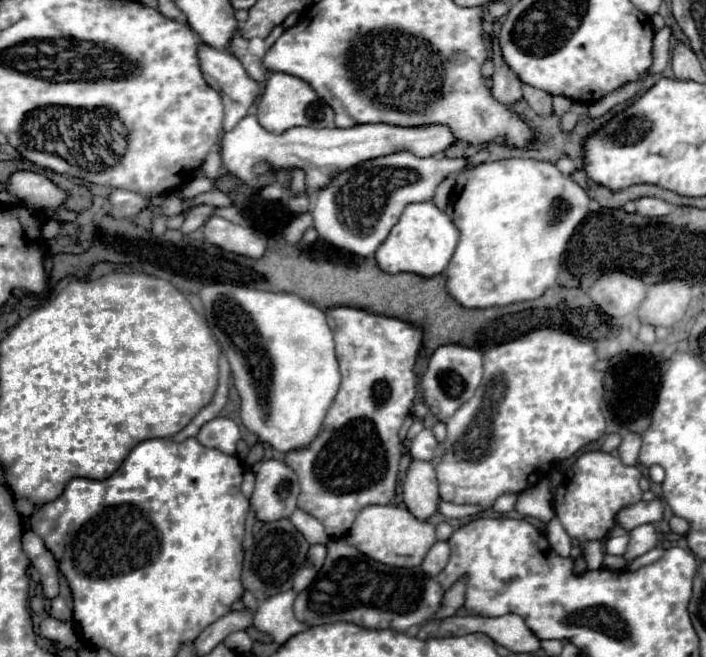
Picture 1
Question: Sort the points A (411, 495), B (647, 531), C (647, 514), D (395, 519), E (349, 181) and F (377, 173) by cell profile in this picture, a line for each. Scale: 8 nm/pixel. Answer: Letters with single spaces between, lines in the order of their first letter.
A
B
C
D
E F

